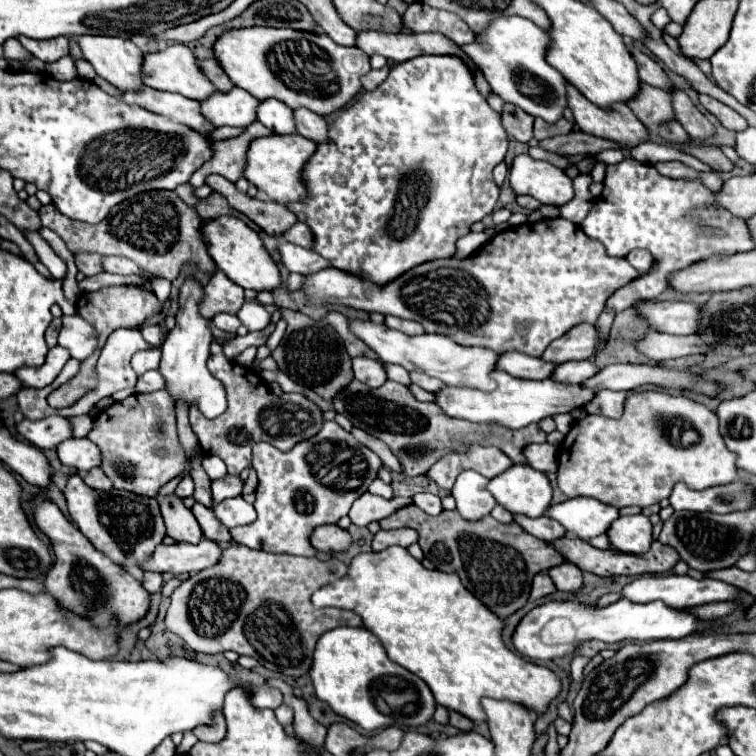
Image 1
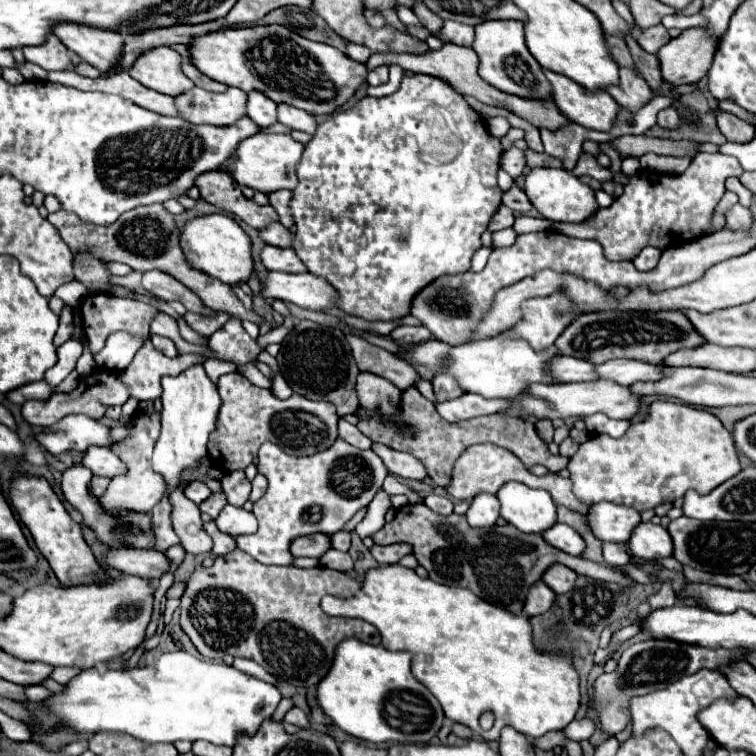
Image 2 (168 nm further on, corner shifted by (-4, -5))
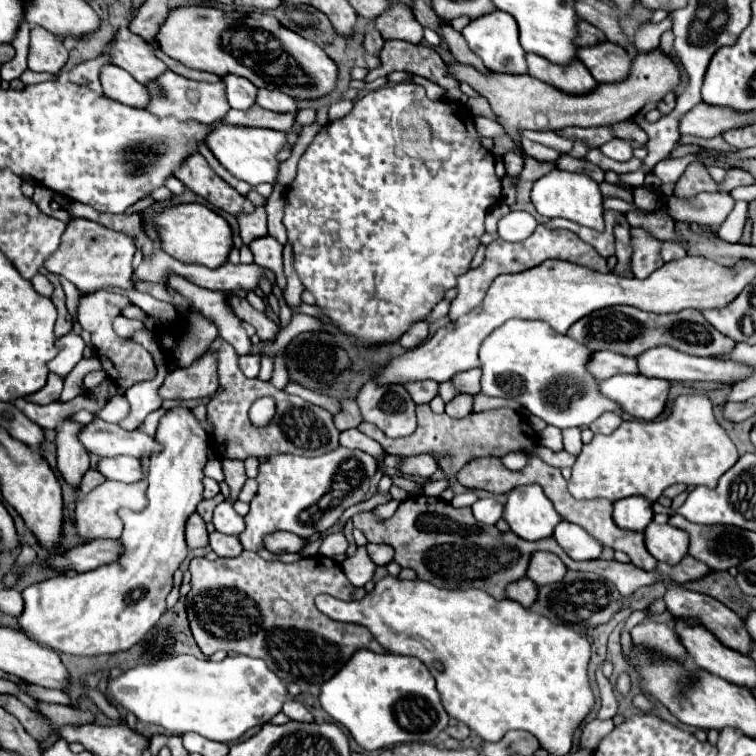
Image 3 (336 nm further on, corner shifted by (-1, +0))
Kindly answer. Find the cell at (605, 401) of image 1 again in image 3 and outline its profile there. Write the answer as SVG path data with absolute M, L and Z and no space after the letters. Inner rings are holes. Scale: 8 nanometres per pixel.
M603 413L599 419L595 419L591 425L589 425L589 429L593 431L593 433L603 433L603 435L609 435L609 433L613 433L619 425L621 425L621 415L619 413Z

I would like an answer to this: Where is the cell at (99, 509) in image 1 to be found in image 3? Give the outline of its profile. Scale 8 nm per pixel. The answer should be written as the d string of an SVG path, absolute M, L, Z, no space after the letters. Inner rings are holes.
M65 421L59 429L57 429L57 467L63 475L63 479L69 485L79 485L81 477L85 475L85 471L89 469L89 453L85 451L85 447L79 441L79 433L81 433L81 423L75 421Z

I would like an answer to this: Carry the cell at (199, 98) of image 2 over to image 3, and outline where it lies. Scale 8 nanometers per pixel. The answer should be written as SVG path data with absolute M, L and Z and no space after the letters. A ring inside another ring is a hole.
M165 71L165 75L159 75L157 79L145 83L147 91L149 91L149 105L145 109L149 109L149 113L157 115L157 117L177 117L181 121L197 121L203 125L213 125L217 121L221 121L227 111L231 109L227 99L225 99L225 83L217 81L217 83L203 83L203 81L189 81L173 71Z

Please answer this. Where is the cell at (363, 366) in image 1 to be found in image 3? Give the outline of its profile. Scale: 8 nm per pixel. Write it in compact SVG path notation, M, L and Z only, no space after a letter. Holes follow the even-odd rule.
M369 379L359 391L357 405L363 419L377 425L387 437L405 437L417 427L415 403L403 385L379 387Z

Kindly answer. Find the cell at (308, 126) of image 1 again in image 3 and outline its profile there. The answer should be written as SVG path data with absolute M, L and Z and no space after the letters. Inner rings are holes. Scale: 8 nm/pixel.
M259 89L257 91L257 103L263 109L275 111L275 113L293 113L297 109L295 99L285 95L283 91L269 91L269 89Z

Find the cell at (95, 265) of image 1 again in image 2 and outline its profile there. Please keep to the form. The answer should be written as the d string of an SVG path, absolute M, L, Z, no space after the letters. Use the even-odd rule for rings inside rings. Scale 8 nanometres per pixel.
M132 270L132 272L130 272L130 274L126 274L126 276L112 276L114 284L124 284L124 286L128 286L128 288L136 290L136 292L148 294L148 292L140 286L140 278L142 278L142 274L140 274L140 272L136 272L136 270Z

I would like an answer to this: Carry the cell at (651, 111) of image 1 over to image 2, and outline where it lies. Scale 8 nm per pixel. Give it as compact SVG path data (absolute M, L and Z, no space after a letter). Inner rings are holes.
M620 68L620 84L608 88L606 92L628 112L638 112L656 96L652 88L648 88L646 80L628 68Z

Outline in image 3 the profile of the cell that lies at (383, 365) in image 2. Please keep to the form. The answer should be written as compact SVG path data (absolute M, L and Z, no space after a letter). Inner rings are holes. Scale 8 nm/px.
M423 381L423 383L407 383L405 385L409 395L413 397L415 403L429 403L433 397L439 393L439 383L437 381Z

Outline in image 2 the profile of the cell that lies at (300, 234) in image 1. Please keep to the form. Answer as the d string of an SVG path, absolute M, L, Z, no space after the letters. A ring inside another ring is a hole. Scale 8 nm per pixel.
M280 222L272 224L272 228L268 226L266 230L260 232L260 238L266 242L266 244L272 244L272 246L278 246L278 248L292 248L296 236L294 232L290 232L288 228L284 228Z

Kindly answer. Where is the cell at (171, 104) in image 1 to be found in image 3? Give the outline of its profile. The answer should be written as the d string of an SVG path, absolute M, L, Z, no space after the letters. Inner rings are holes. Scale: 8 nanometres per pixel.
M115 65L101 67L101 85L109 99L125 103L129 107L143 109L149 103L149 93L141 83L137 83L125 69Z

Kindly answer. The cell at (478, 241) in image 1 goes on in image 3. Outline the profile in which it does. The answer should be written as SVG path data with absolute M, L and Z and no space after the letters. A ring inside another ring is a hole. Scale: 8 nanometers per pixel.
M511 211L499 221L499 237L505 241L521 241L527 239L537 227L533 215L525 211Z

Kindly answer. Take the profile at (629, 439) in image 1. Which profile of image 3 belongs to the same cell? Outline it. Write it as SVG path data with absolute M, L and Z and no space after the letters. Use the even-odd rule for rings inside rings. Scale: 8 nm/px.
M705 393L681 395L673 405L673 413L669 417L661 417L655 421L623 421L617 431L611 435L595 435L589 445L583 445L583 451L573 465L573 475L569 479L569 493L575 499L609 499L617 501L631 495L643 495L649 501L657 501L657 497L673 483L685 483L689 487L705 485L715 487L719 477L729 471L739 459L739 453L727 433L719 427L713 415L713 405Z

